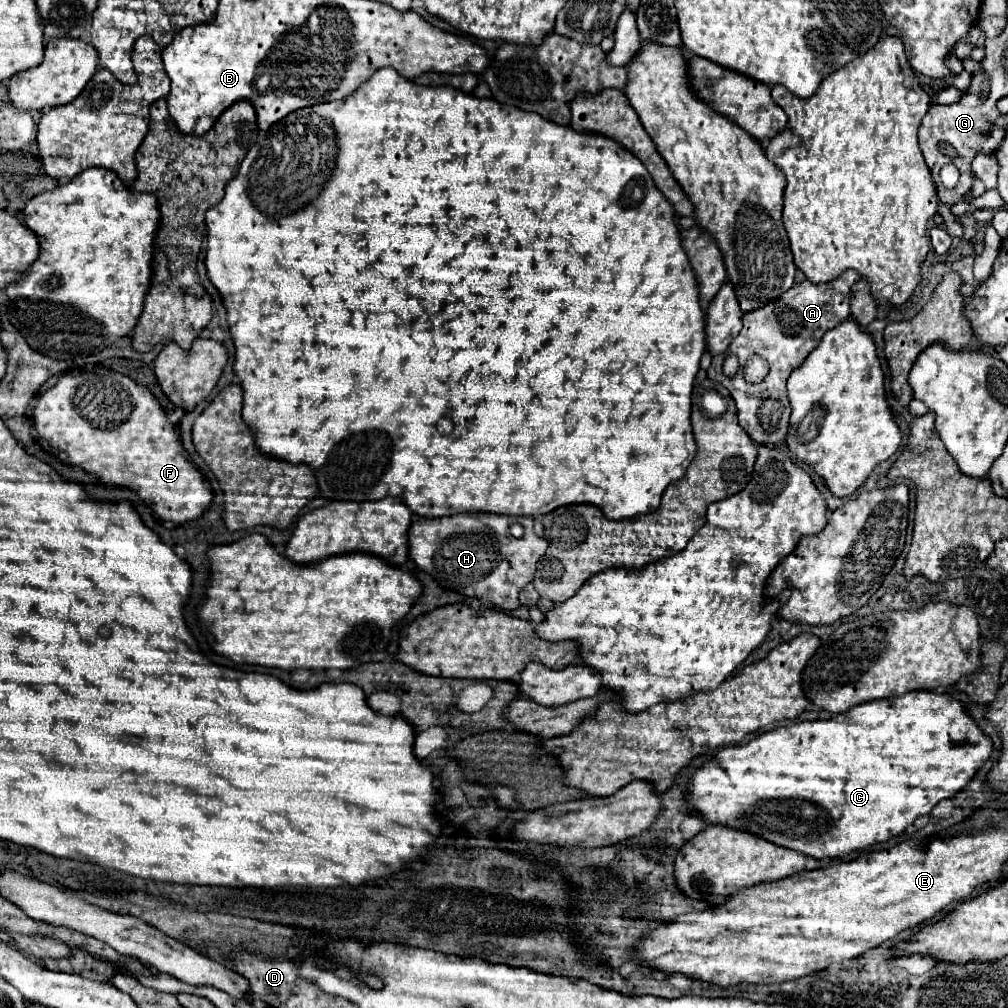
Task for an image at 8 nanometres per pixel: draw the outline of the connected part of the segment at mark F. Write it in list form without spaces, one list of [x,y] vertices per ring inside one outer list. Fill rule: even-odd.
[[[105,367],[63,373],[53,387],[37,395],[31,421],[37,437],[47,441],[49,447],[65,453],[69,465],[81,467],[89,475],[95,475],[95,479],[105,487],[125,487],[135,491],[139,499],[163,521],[182,524],[193,521],[201,517],[201,513],[211,505],[213,491],[203,475],[187,459],[187,453],[179,441],[179,429],[167,421],[161,405],[143,385],[137,385],[133,379],[121,373]]]

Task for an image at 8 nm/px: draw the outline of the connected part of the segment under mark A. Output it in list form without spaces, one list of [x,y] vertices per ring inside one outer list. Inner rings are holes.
[[[849,269],[841,277],[837,277],[837,281],[829,281],[821,285],[803,281],[801,285],[793,285],[789,291],[785,291],[785,295],[781,295],[779,301],[767,303],[761,309],[745,313],[743,329],[733,339],[729,349],[713,357],[707,375],[709,379],[719,381],[729,389],[737,405],[739,425],[749,433],[749,437],[757,445],[777,445],[787,435],[789,415],[791,415],[791,405],[787,401],[787,389],[785,389],[787,377],[791,375],[793,369],[797,369],[807,359],[807,355],[819,345],[819,341],[829,329],[837,327],[841,321],[849,317],[849,289],[857,279],[859,273]],[[727,355],[735,355],[739,359],[739,371],[733,377],[727,377],[723,373],[723,361],[727,359]],[[751,355],[761,355],[769,363],[767,377],[757,385],[747,383],[741,373],[743,363]]]

